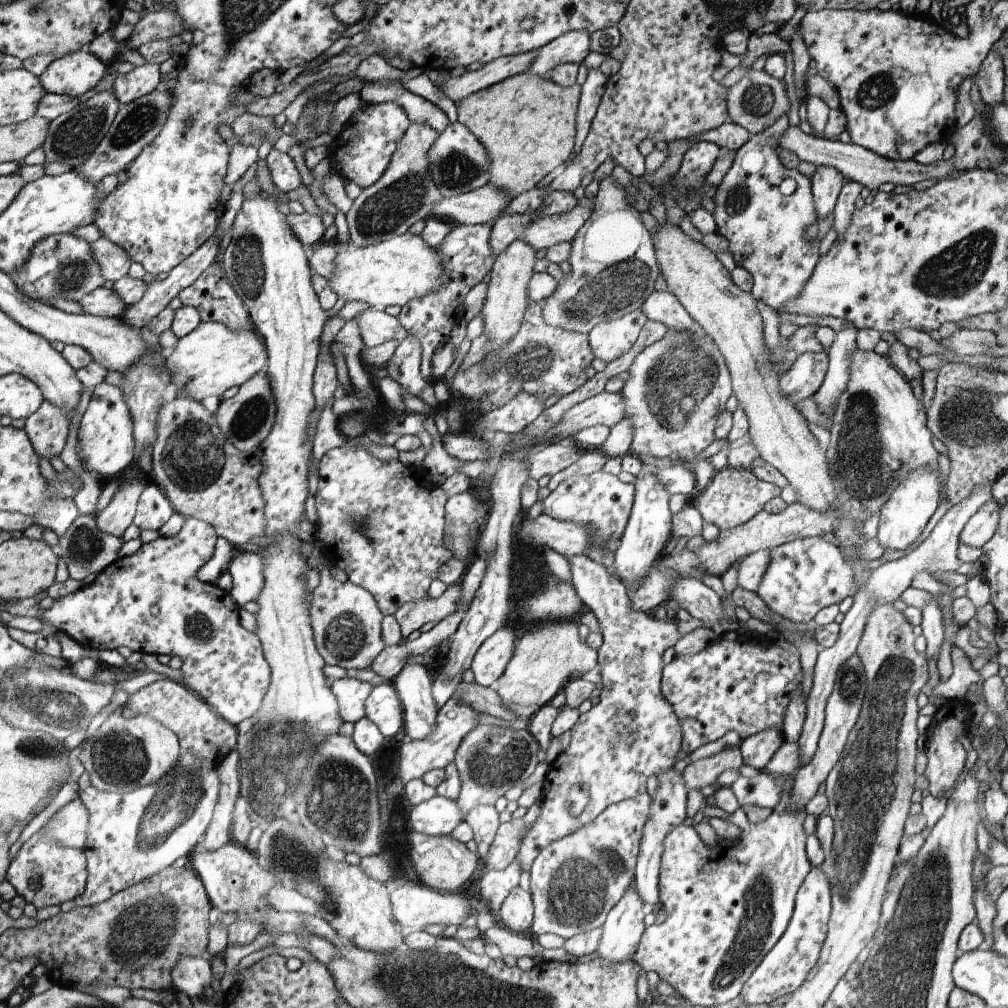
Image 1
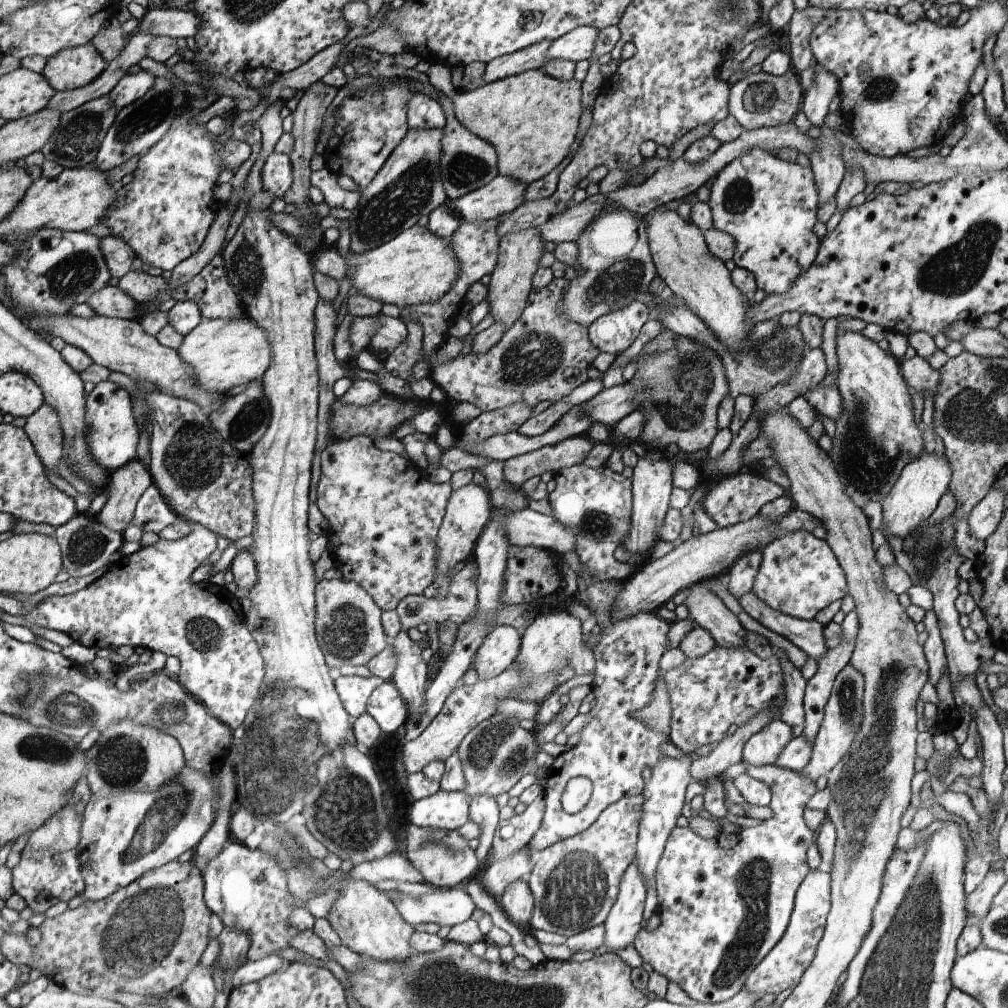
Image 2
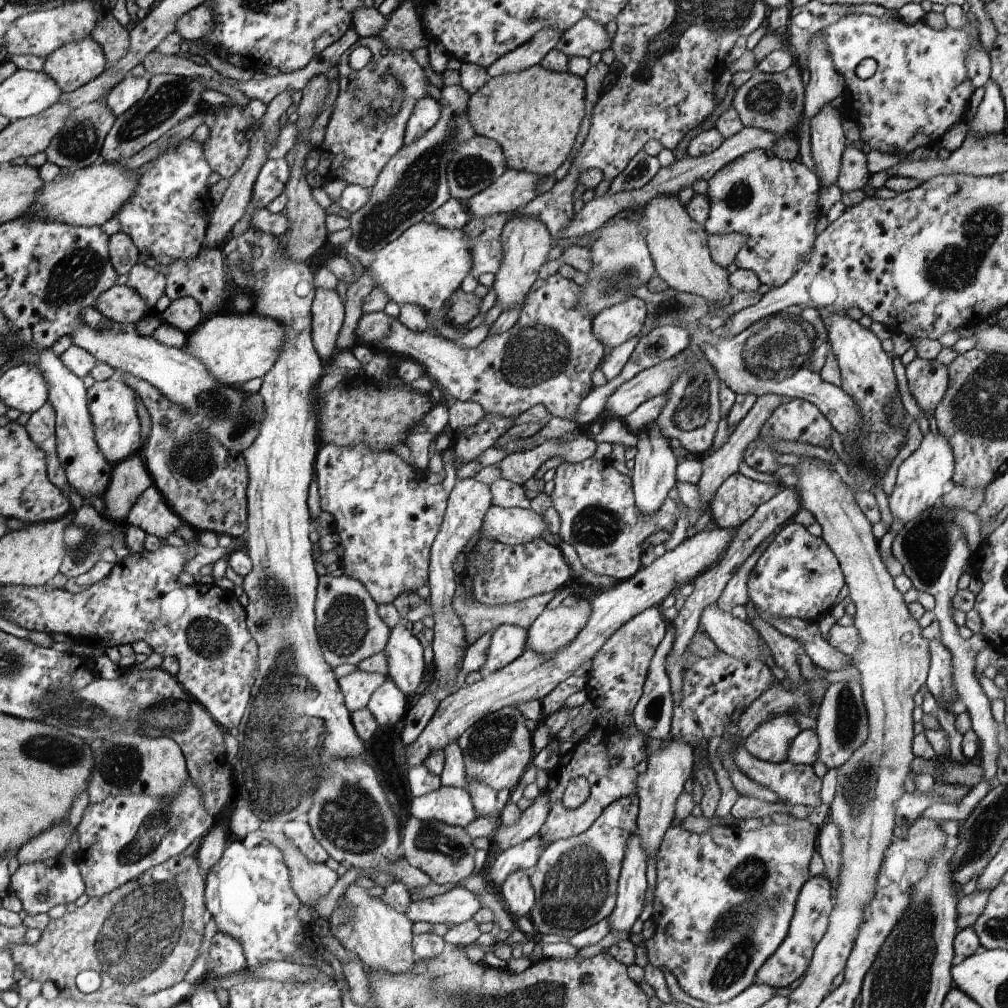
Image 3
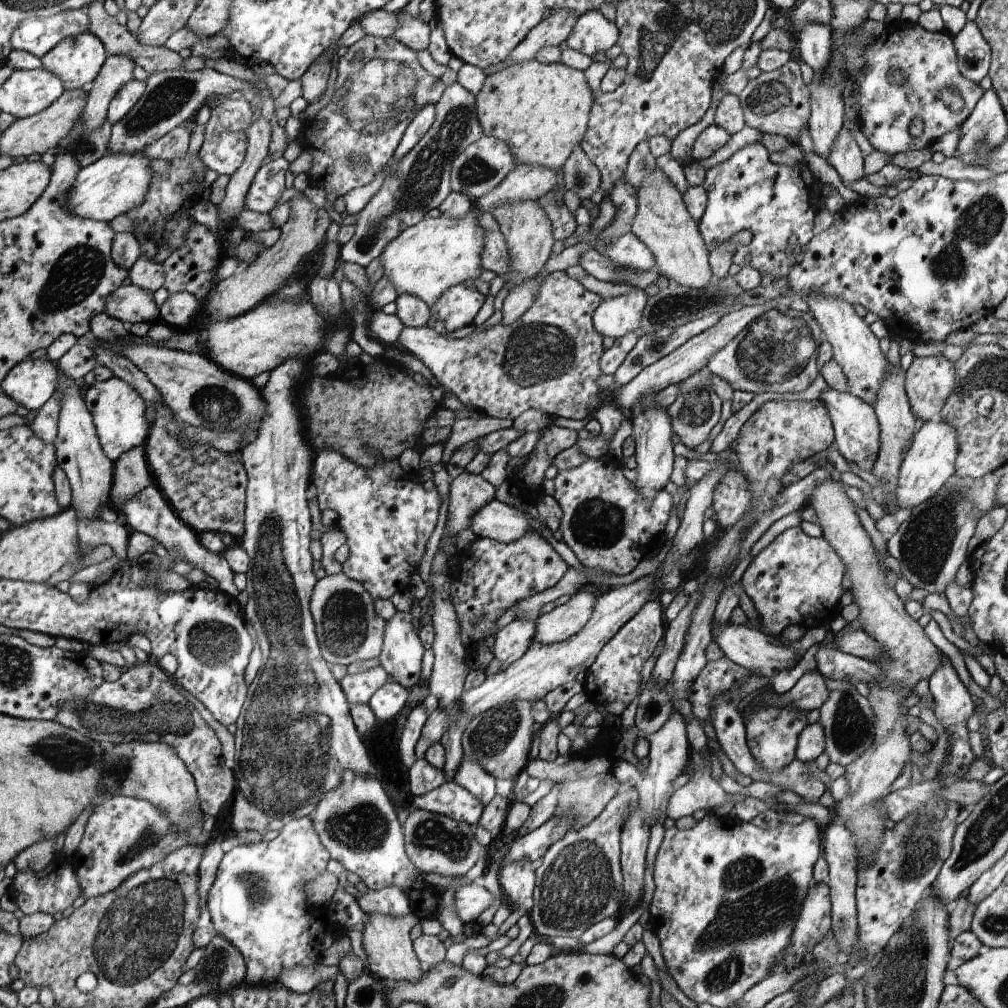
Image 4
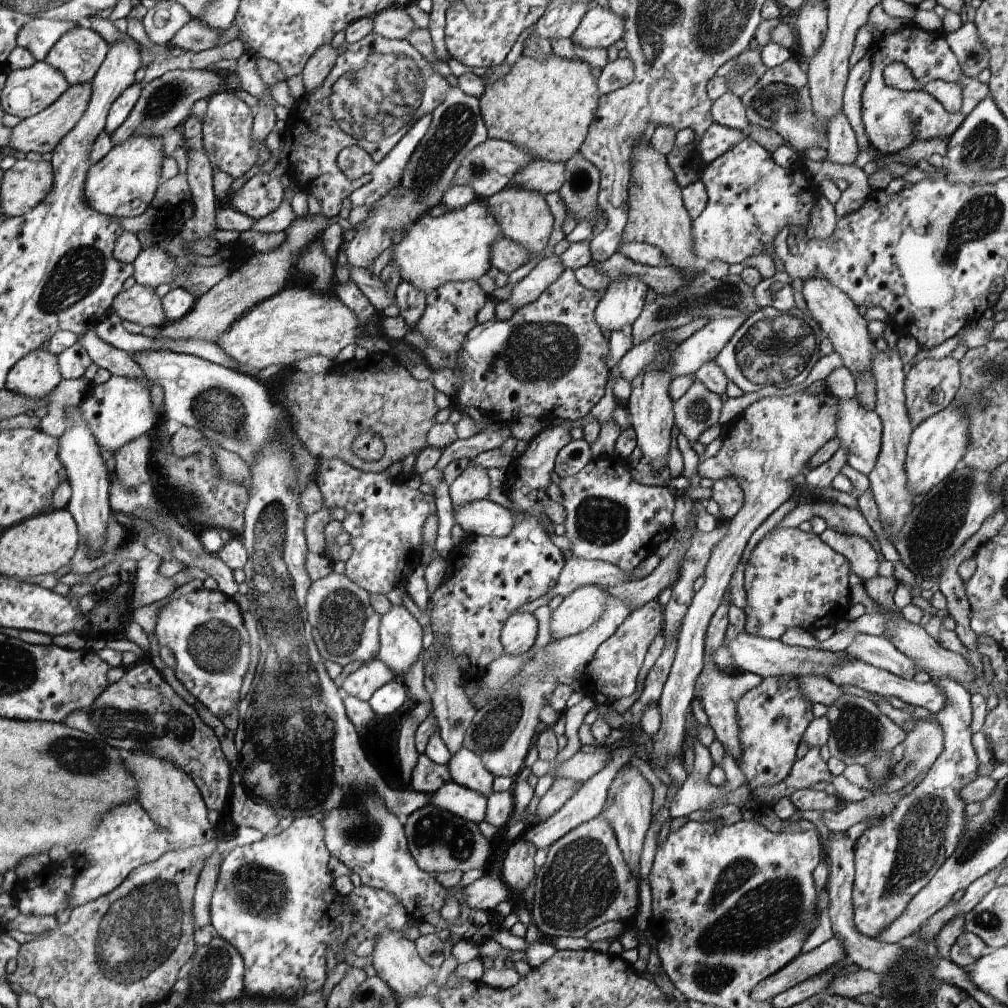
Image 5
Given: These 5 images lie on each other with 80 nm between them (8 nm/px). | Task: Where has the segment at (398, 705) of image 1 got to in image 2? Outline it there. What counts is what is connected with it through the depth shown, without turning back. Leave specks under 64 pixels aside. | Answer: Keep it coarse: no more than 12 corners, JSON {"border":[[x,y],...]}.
{"border":[[391,680],[371,694],[367,712],[381,730],[398,730],[409,716]]}

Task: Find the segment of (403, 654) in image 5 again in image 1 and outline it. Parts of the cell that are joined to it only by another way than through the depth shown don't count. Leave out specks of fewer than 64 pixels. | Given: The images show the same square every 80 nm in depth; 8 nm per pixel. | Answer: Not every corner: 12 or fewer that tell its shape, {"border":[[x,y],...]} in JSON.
{"border":[[406,660],[392,683],[406,740],[424,738],[439,711],[427,668]]}

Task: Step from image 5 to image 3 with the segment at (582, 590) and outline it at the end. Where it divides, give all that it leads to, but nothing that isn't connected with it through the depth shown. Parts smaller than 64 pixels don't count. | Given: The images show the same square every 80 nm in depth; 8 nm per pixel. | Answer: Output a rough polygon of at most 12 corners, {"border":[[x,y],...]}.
{"border":[[592,602],[544,609],[526,648],[554,654],[587,626]]}

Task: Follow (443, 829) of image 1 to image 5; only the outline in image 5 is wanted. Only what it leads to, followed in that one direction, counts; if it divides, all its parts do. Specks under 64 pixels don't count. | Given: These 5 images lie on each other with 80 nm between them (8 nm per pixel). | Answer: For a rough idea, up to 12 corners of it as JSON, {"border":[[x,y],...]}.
{"border":[[452,782],[431,802],[478,825],[489,794]]}

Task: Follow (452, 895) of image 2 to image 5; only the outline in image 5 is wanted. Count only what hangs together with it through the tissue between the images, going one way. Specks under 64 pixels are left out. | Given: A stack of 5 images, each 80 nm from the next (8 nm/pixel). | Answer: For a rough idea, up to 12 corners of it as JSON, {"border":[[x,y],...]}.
{"border":[[481,876],[463,890],[473,909],[494,911],[512,890],[499,876]]}

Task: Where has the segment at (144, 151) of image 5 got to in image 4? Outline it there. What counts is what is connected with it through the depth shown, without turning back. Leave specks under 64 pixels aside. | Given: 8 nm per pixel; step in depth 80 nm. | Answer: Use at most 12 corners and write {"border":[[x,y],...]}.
{"border":[[143,150],[82,167],[69,193],[79,217],[110,223],[147,200]]}

